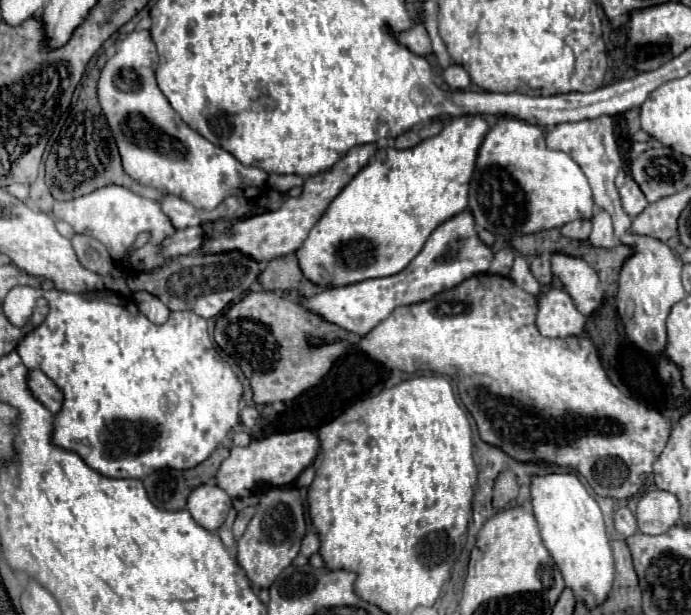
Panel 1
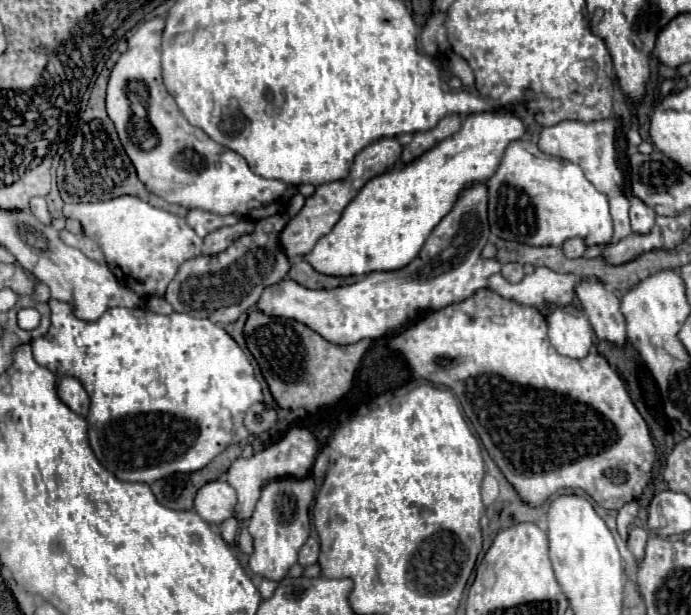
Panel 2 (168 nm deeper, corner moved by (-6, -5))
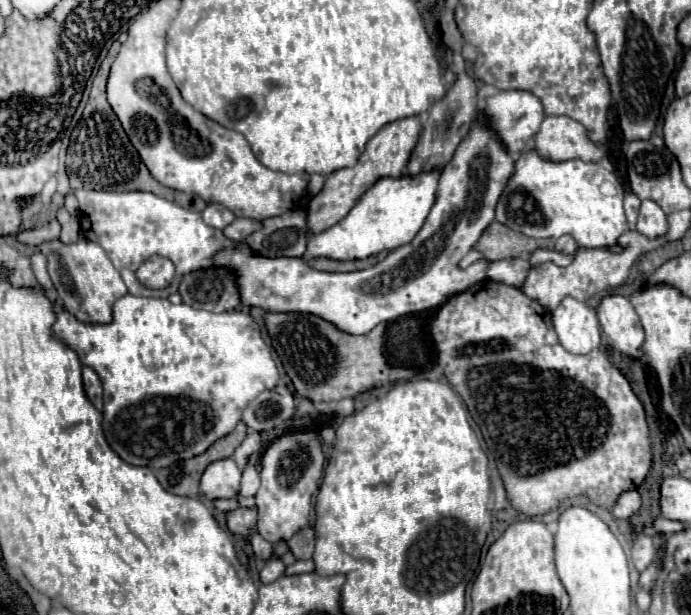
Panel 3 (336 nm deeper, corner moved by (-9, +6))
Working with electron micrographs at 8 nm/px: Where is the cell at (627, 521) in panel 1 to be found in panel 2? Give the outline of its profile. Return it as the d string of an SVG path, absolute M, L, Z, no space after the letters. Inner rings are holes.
M633 528L629 532L629 540L627 540L627 546L631 550L631 554L641 560L645 556L645 544L647 544L647 530L643 528Z

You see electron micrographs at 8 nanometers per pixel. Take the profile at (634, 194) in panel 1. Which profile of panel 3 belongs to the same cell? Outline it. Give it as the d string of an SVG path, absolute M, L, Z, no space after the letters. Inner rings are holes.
M650 199L642 201L636 229L646 237L660 237L660 235L664 235L668 231L666 213L658 207L658 203L654 203Z

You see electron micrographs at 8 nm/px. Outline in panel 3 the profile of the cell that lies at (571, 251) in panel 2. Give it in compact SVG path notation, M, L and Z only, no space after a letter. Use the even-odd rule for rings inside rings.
M562 235L562 237L556 239L556 251L558 251L558 253L570 255L570 253L576 251L576 247L578 247L578 245L576 245L576 241L574 241L572 235Z

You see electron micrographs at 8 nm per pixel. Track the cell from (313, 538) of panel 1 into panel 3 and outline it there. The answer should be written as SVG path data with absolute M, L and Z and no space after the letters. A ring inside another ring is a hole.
M308 525L288 541L288 547L296 559L312 559L314 543L316 543L316 531L314 525Z

